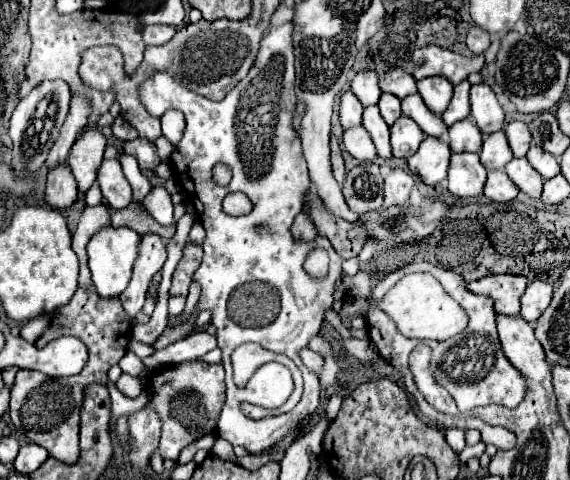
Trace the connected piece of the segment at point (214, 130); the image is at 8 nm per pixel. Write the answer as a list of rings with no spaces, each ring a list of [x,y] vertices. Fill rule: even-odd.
[[[286,22],[278,28],[272,28],[260,42],[260,52],[254,60],[254,66],[250,68],[248,76],[240,80],[240,84],[228,92],[228,96],[222,102],[208,100],[202,96],[196,96],[194,92],[186,90],[184,86],[176,84],[170,76],[158,72],[152,78],[148,78],[140,86],[140,100],[148,108],[150,114],[162,116],[168,108],[178,108],[186,116],[186,130],[182,140],[174,146],[170,154],[170,168],[180,182],[182,190],[190,196],[194,202],[194,208],[198,212],[198,220],[202,222],[206,230],[204,238],[204,260],[200,268],[194,274],[194,282],[200,284],[200,300],[193,311],[196,310],[212,311],[212,324],[216,326],[216,338],[218,338],[218,348],[222,350],[222,364],[226,370],[226,402],[216,426],[216,432],[220,438],[228,440],[232,446],[242,446],[250,454],[260,454],[272,446],[276,446],[284,436],[288,436],[300,420],[316,412],[318,408],[318,376],[310,372],[302,362],[298,352],[308,344],[308,340],[314,336],[314,326],[316,334],[320,332],[324,312],[332,308],[332,294],[334,294],[334,284],[342,276],[340,264],[342,258],[336,254],[332,244],[328,242],[326,236],[316,236],[312,242],[298,242],[290,234],[290,226],[296,218],[296,214],[302,210],[304,196],[310,188],[310,178],[308,178],[308,168],[306,160],[302,156],[302,144],[292,128],[292,118],[296,110],[296,94],[294,94],[294,52],[292,52],[292,24]],[[222,162],[228,168],[232,168],[232,180],[228,186],[220,186],[212,178],[212,168]],[[230,192],[242,192],[250,198],[254,204],[252,212],[246,216],[226,216],[222,212],[222,200],[224,194]],[[312,248],[326,248],[330,254],[330,272],[328,278],[322,282],[316,282],[308,278],[308,274],[302,270],[302,262],[306,254]],[[244,342],[258,342],[264,348],[270,348],[272,352],[286,354],[296,362],[296,366],[304,374],[304,394],[302,400],[282,416],[274,418],[262,418],[260,422],[254,422],[246,418],[240,410],[240,392],[236,390],[232,382],[232,366],[230,366],[230,354],[236,346]]]

